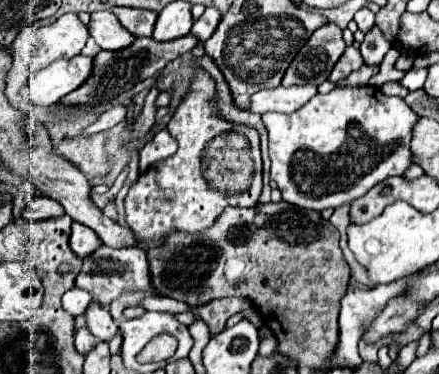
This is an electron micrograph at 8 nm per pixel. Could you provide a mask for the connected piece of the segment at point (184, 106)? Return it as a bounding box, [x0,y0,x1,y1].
[124,68,262,250]

